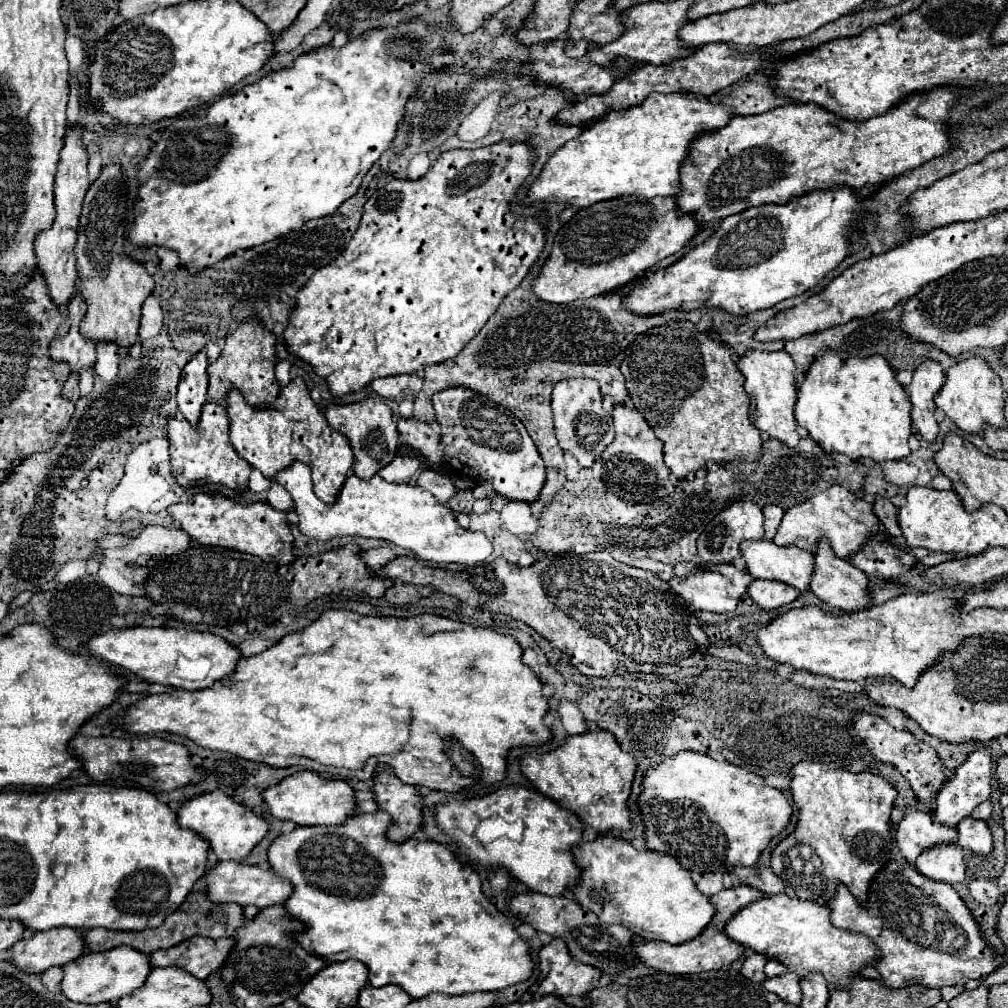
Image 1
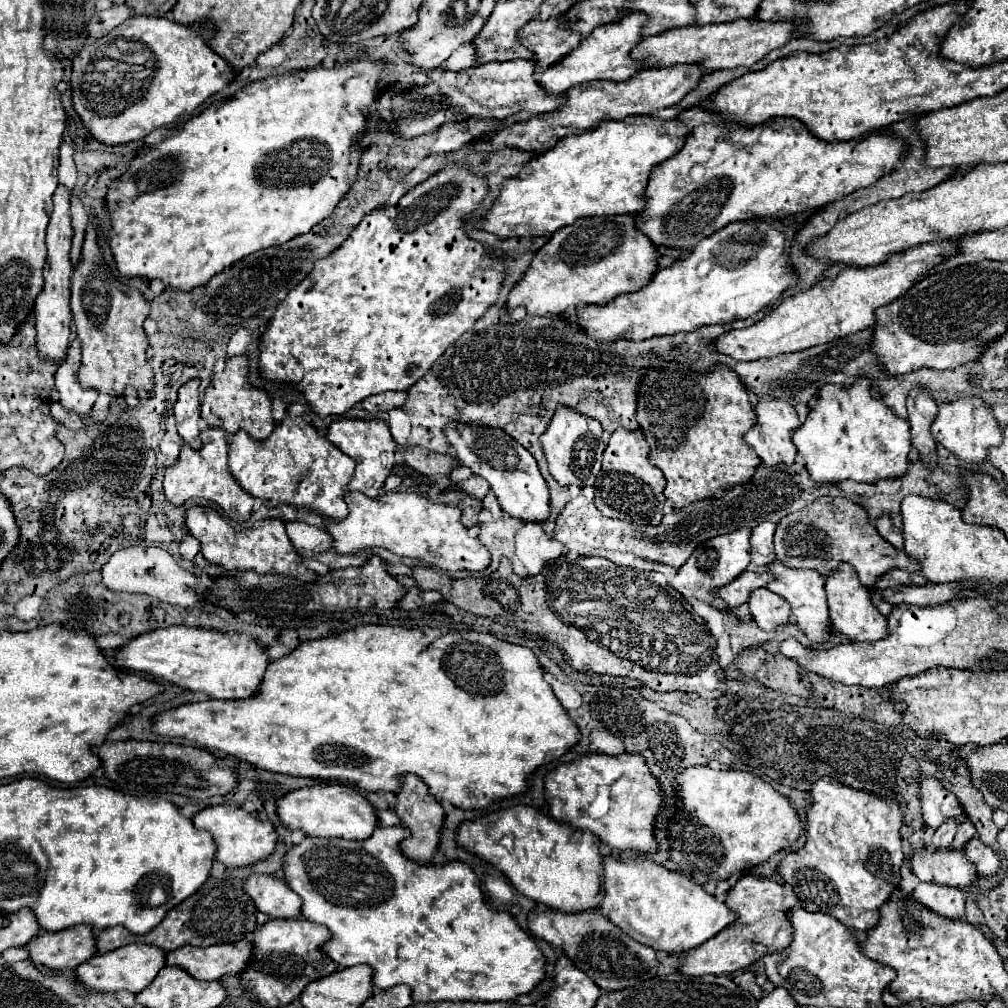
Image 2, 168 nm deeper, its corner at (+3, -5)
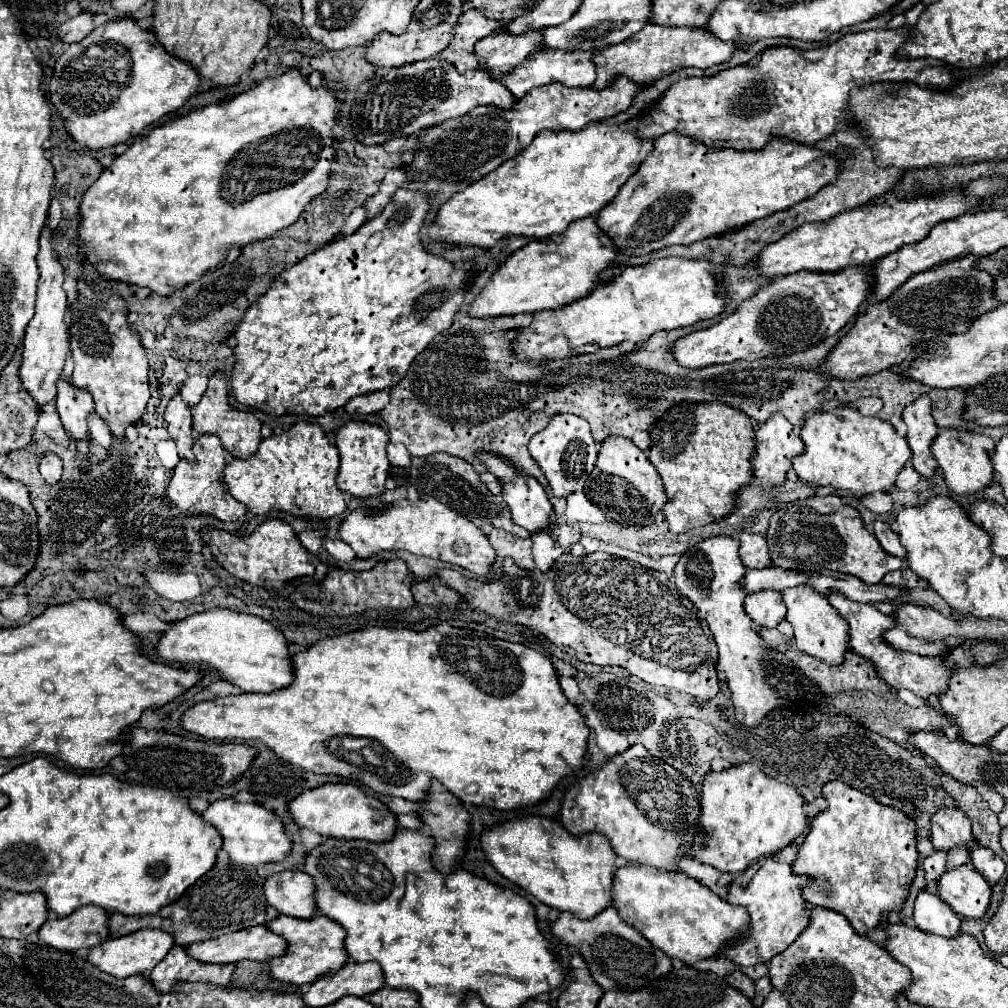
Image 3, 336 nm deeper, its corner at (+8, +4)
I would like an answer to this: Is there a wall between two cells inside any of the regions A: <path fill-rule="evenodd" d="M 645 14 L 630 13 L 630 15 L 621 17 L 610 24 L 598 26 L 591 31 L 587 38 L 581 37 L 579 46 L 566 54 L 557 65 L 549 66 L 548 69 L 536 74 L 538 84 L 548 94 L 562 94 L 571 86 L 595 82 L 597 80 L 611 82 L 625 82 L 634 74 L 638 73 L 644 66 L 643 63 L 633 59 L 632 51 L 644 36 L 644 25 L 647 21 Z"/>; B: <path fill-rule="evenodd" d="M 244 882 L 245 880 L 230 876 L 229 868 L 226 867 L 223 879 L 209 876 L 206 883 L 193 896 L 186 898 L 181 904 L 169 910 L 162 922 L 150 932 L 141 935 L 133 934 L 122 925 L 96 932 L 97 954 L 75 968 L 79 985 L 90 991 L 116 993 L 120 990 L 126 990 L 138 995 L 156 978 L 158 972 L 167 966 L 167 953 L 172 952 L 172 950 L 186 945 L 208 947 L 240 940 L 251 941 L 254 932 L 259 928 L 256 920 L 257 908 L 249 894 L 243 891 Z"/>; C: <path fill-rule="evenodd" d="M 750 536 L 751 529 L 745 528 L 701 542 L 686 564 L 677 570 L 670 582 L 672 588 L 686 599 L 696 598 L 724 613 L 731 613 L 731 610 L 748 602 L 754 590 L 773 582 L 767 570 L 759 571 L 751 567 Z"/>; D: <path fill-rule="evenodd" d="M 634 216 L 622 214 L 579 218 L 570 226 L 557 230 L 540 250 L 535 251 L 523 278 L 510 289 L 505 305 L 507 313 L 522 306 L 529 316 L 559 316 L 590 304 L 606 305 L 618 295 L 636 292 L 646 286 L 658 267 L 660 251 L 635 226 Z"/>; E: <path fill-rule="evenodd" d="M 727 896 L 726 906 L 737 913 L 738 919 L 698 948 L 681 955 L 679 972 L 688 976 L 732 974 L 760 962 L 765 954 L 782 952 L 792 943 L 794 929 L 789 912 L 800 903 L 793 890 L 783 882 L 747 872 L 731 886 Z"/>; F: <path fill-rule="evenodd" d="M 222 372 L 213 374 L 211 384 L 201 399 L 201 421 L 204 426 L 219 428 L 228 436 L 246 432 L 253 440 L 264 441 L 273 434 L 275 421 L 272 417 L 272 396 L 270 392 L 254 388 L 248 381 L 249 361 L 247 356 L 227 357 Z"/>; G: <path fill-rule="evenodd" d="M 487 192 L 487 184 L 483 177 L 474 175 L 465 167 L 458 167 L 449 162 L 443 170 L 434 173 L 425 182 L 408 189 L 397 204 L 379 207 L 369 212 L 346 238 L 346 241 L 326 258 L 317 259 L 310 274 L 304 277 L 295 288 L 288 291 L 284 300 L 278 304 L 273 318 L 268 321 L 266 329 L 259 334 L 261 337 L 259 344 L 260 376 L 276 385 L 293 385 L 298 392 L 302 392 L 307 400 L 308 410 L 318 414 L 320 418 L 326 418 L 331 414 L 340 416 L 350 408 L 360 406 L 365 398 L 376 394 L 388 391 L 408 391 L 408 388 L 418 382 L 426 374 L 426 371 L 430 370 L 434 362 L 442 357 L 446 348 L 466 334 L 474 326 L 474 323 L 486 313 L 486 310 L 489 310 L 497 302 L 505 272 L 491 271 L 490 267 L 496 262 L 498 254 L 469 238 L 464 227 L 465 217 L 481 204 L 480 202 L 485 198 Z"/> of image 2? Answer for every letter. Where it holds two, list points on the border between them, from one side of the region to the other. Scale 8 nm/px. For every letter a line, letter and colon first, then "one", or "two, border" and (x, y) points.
A: one
B: two, border (97, 953), (109, 951), (133, 942), (155, 945), (166, 953)
C: two, border (750, 567), (716, 591), (730, 610)
D: one
E: one
F: one
G: one

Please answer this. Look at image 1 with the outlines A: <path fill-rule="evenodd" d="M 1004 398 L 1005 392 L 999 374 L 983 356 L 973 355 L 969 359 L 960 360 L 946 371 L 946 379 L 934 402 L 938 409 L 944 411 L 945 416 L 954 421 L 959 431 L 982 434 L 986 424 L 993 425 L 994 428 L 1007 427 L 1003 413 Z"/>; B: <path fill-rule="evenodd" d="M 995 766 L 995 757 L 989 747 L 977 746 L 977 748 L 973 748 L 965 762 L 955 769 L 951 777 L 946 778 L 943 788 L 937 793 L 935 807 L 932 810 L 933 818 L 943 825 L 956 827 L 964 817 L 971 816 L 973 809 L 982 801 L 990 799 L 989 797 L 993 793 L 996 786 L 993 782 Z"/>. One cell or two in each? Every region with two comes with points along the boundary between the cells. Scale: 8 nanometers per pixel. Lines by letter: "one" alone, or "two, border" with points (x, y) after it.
A: one
B: one

